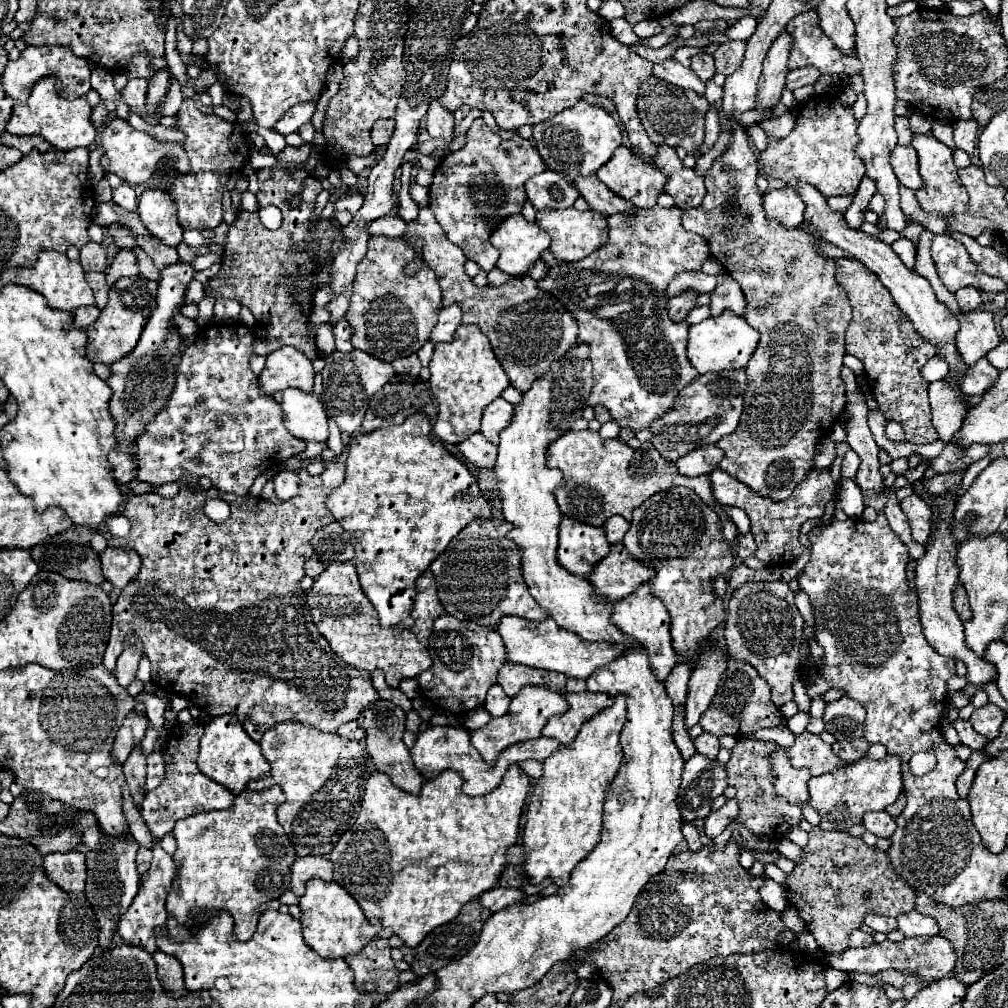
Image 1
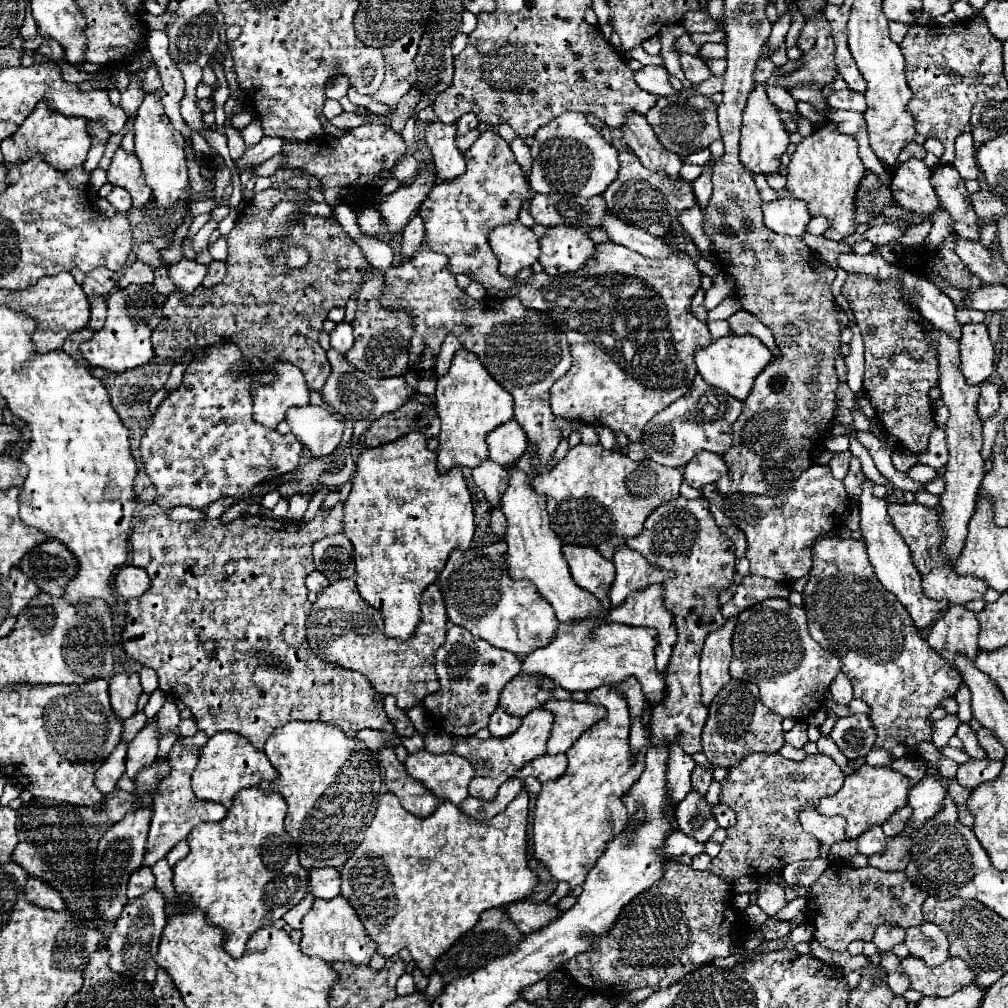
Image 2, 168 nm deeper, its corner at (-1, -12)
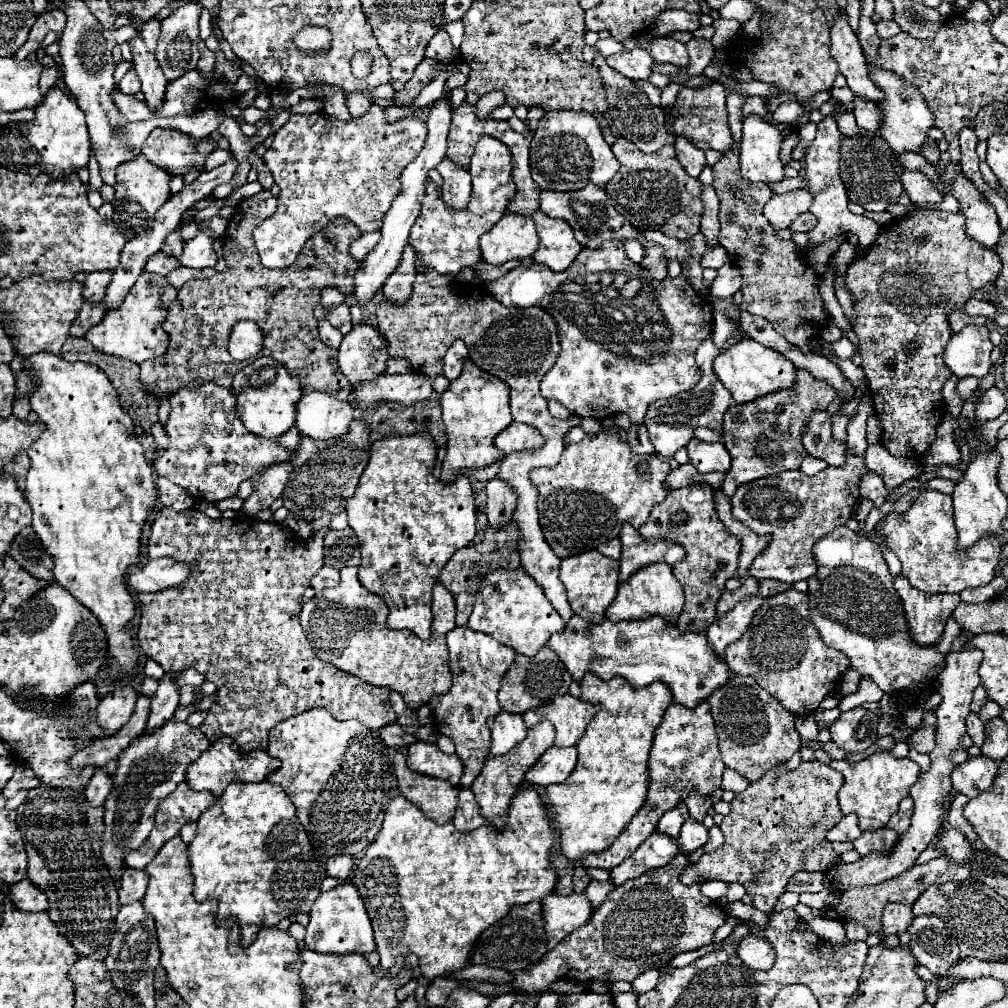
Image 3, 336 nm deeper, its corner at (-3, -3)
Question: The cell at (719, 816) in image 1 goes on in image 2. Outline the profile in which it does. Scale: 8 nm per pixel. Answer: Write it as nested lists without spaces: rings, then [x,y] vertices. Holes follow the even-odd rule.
[[[680,830],[672,832],[670,836],[666,836],[666,860],[678,858],[678,856],[684,856],[684,854],[696,856],[700,852],[704,852],[704,844],[692,840],[690,836],[682,834]]]

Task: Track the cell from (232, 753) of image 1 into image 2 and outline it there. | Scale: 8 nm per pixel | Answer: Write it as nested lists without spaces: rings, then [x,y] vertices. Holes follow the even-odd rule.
[[[234,732],[214,734],[198,754],[198,766],[192,774],[192,790],[200,800],[218,802],[224,808],[230,808],[232,798],[244,790],[258,786],[262,780],[276,780],[278,772],[266,758],[262,750],[256,750],[244,736]]]

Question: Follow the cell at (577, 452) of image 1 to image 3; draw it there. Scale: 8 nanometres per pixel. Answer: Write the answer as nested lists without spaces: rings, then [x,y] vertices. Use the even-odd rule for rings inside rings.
[[[598,433],[594,437],[588,437],[580,443],[570,443],[562,459],[556,467],[542,467],[532,471],[530,479],[538,487],[538,511],[540,511],[540,525],[544,531],[544,537],[548,539],[548,545],[554,549],[556,557],[568,557],[580,551],[596,549],[600,543],[618,537],[618,523],[630,521],[632,527],[640,527],[648,521],[652,505],[664,501],[668,495],[666,477],[670,475],[672,467],[658,459],[658,455],[636,455],[630,451],[630,445],[620,441],[618,437],[610,433]]]

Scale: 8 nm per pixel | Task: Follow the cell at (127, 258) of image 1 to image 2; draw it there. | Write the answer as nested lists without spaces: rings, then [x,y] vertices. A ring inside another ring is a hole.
[[[136,260],[134,264],[130,264],[124,270],[124,274],[118,282],[118,288],[126,288],[130,284],[150,284],[150,282],[154,282],[154,268]]]

